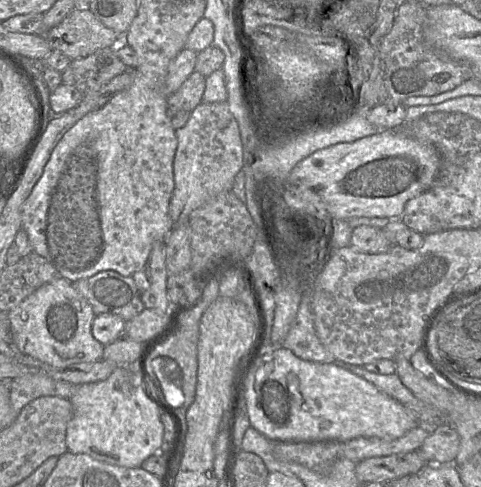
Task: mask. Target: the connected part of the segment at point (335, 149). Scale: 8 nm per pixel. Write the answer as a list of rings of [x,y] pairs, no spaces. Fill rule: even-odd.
[[[402,128],[397,130],[380,130],[379,133],[373,136],[367,136],[358,139],[354,142],[349,143],[338,143],[327,148],[323,148],[315,151],[308,157],[301,160],[290,172],[286,182],[284,184],[303,184],[306,187],[312,188],[322,199],[325,204],[328,214],[333,220],[348,220],[350,218],[360,218],[360,217],[400,217],[404,211],[406,203],[412,198],[420,195],[421,193],[428,190],[435,179],[437,178],[440,171],[440,156],[438,151],[430,144],[417,141],[409,136],[402,133]]]

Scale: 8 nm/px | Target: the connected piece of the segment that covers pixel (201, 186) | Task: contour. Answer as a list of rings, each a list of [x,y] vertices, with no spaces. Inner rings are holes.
[[[226,101],[197,105],[187,123],[176,130],[177,148],[173,160],[174,190],[169,204],[172,222],[188,223],[190,213],[224,191],[231,191],[236,175],[244,166],[239,127]]]

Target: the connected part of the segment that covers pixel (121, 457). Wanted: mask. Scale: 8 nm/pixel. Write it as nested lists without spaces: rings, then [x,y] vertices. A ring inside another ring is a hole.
[[[137,361],[131,364],[120,364],[120,366],[118,366],[106,380],[93,383],[86,383],[78,386],[75,389],[73,395],[69,398],[69,401],[71,402],[73,409],[72,418],[68,422],[66,428],[66,445],[69,452],[73,454],[84,453],[91,456],[93,459],[114,466],[138,468],[141,466],[144,460],[146,460],[148,457],[152,456],[153,454],[161,450],[164,434],[164,426],[160,419],[160,412],[162,412],[162,410],[146,391]]]

